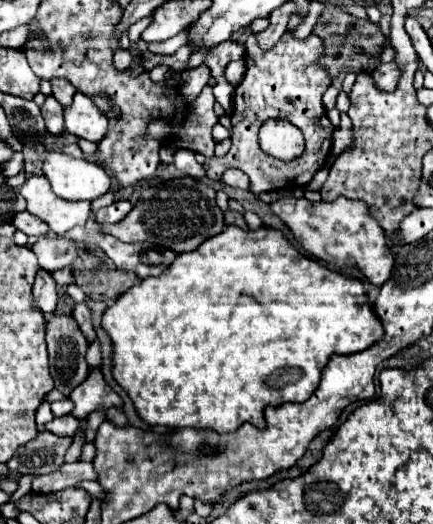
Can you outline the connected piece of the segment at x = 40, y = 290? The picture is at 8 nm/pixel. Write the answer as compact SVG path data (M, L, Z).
M44 269L38 271L32 293L34 293L34 299L36 299L36 307L42 313L54 313L56 303L58 303L58 285L52 279L50 273L46 273Z

